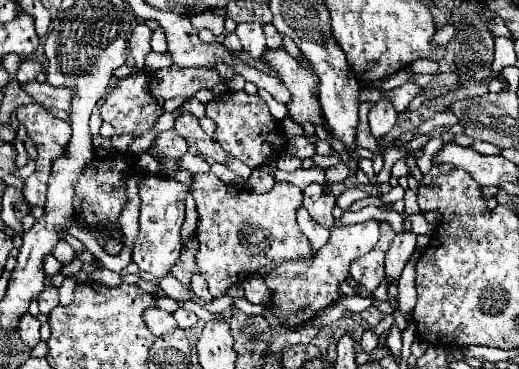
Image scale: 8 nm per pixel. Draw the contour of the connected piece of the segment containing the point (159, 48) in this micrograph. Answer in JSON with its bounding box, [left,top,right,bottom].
[150,26,167,54]

